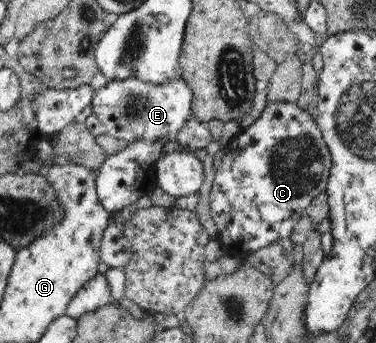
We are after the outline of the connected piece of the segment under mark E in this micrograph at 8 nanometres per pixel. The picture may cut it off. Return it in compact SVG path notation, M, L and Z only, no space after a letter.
M180 77L169 83L155 85L138 79L109 80L101 89L95 90L92 99L93 113L106 128L111 137L124 142L154 142L159 136L174 141L177 132L194 119L191 107L192 91Z

